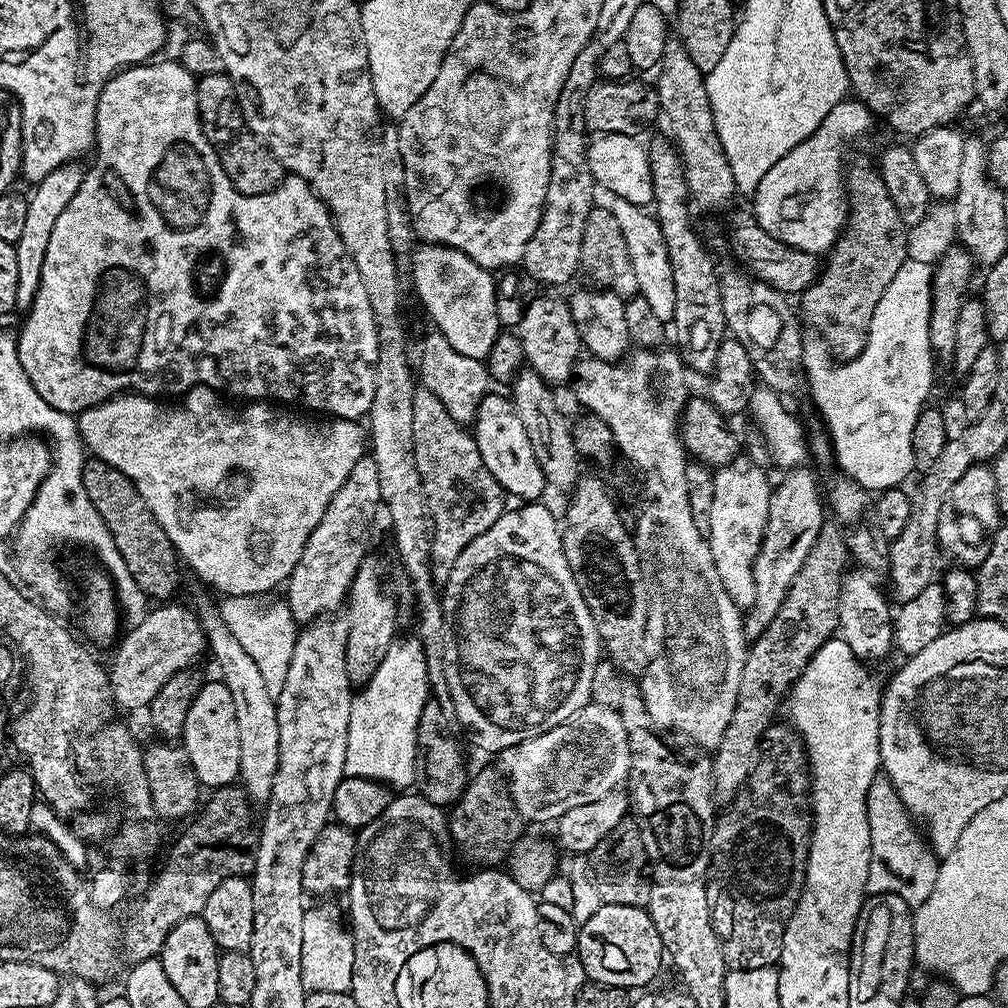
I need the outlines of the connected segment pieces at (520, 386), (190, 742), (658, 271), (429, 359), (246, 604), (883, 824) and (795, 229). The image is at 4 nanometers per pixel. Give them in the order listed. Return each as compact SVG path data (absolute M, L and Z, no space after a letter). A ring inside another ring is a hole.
M523 367L511 381L510 399L515 407L515 414L525 427L526 436L533 447L534 456L542 466L545 481L565 492L571 491L579 480L582 464L575 442L569 417L560 410L551 385L529 367Z
M219 679L201 683L194 702L190 702L182 747L190 754L190 762L194 762L194 770L205 789L226 787L239 777L238 717L234 714L234 698L230 698L230 690Z
M621 196L613 197L608 207L613 214L620 212L622 234L625 235L626 246L629 248L639 295L644 296L646 302L650 302L657 318L662 318L665 322L671 321L674 314L674 274L670 266L668 247L662 238L660 223L651 211L645 210L641 205L630 203Z
M435 330L429 332L429 336L424 340L424 345L420 348L420 364L418 360L419 383L430 389L438 398L438 402L442 402L442 406L446 406L446 410L449 412L450 418L454 418L454 422L465 426L471 425L478 414L478 406L490 392L490 388L488 388L488 386L490 387L490 379L485 361L466 358L466 354L458 354L458 350L454 350L450 346L450 342L446 342L444 335Z
M227 596L221 601L218 614L226 622L234 638L245 647L246 654L257 663L270 696L276 698L285 685L286 673L289 670L290 658L298 635L298 625L292 611L287 603L280 602L266 606L261 604L261 599L252 596Z
M878 776L867 792L867 822L870 827L870 870L867 871L867 893L893 893L911 908L924 904L934 890L940 869L936 853L925 842L915 821L889 781Z
M842 98L826 118L790 154L778 158L762 182L754 189L756 196L750 205L758 226L778 242L803 252L824 254L836 243L848 222L846 167L844 155L855 140L860 140L872 128L874 117L862 101Z

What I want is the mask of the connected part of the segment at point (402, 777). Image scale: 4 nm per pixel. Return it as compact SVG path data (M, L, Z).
M415 635L397 639L390 646L378 677L380 705L376 708L375 683L363 685L355 693L350 710L346 742L345 777L375 780L392 790L408 790L416 782L416 731L424 703L430 698L426 658Z

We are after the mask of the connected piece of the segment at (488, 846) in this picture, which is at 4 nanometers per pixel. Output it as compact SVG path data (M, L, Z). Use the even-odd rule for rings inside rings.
M499 767L484 768L481 772L473 771L468 781L468 787L465 788L460 799L451 805L447 813L448 832L452 836L452 843L455 851L461 852L468 860L473 860L476 866L500 866L509 859L512 848L525 835L526 821L522 814L515 808L511 798L511 790L508 782Z

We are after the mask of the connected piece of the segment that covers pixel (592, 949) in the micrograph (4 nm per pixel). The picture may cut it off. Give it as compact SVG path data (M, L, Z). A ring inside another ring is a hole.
M601 903L600 908L579 925L576 933L575 955L582 962L585 977L593 984L605 984L615 988L644 990L660 972L666 953L662 938L658 938L658 926L643 908L632 904Z

